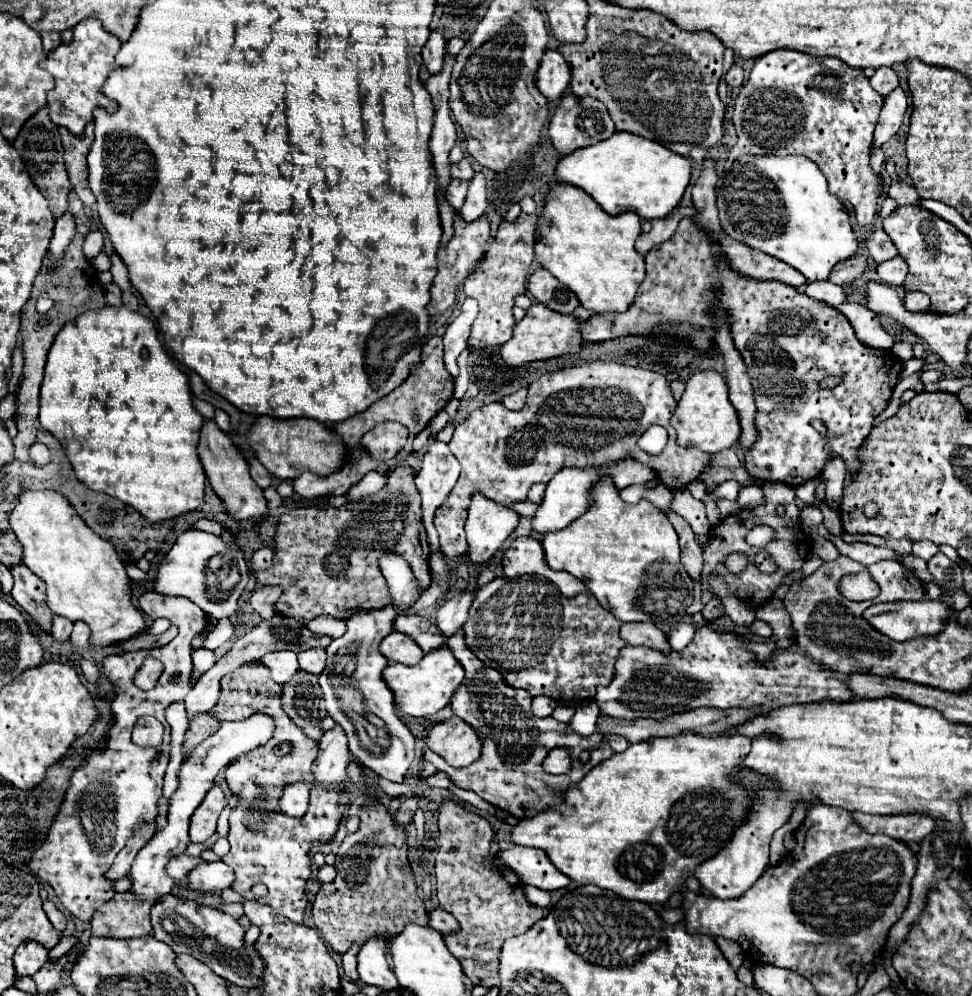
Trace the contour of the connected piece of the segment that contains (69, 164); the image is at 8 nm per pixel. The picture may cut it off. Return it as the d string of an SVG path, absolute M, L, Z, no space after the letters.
M58 128L58 134L62 138L64 162L72 182L72 190L78 194L84 206L94 206L96 198L88 188L88 166L86 166L88 144L84 144L84 140L78 136L72 136L66 128Z

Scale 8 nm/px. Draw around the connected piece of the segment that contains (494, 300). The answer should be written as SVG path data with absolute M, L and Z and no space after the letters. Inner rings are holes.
M520 214L516 222L502 222L494 240L490 242L486 256L478 268L466 278L464 282L464 292L470 298L478 300L480 312L478 318L472 324L472 334L470 334L470 344L480 348L480 346L502 346L506 340L512 336L514 328L514 298L518 294L526 292L526 282L530 274L524 274L524 270L532 268L534 262L534 234L536 234L536 216L534 214ZM524 240L530 240L526 244Z

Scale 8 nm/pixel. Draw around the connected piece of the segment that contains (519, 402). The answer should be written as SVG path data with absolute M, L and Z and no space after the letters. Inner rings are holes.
M520 388L520 390L516 390L514 394L502 398L502 404L504 404L508 410L520 410L520 408L524 408L524 404L526 404L526 392L528 392L526 388Z

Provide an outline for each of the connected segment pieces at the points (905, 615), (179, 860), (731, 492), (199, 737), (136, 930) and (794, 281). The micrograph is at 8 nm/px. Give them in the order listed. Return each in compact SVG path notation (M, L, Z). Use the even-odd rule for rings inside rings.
M920 600L920 602L892 602L892 604L874 604L870 606L862 618L870 622L870 626L882 634L886 634L888 638L896 640L896 642L904 642L904 640L910 640L910 638L916 638L916 636L932 636L932 634L938 634L948 616L952 614L954 610L940 602L940 600Z
M180 854L180 856L174 856L174 858L168 862L166 872L168 872L174 880L186 880L188 872L190 872L194 866L202 864L202 862L204 862L204 860L202 860L200 856L194 858L194 856L188 856L188 854Z
M728 480L728 482L722 482L714 494L708 494L712 500L716 498L728 498L728 500L736 500L738 498L738 482L736 480Z
M200 714L190 722L190 728L186 730L186 742L184 742L184 752L192 752L194 746L198 746L202 740L212 736L218 730L220 722L214 720L210 714Z
M130 892L114 894L92 916L92 936L112 938L140 938L150 934L150 908L154 900L138 900Z
M730 236L722 238L722 252L730 260L732 268L754 280L778 280L790 286L802 286L806 278L792 266L782 260L774 260L762 252L754 252L746 248L746 244L738 244L738 240L730 240Z

